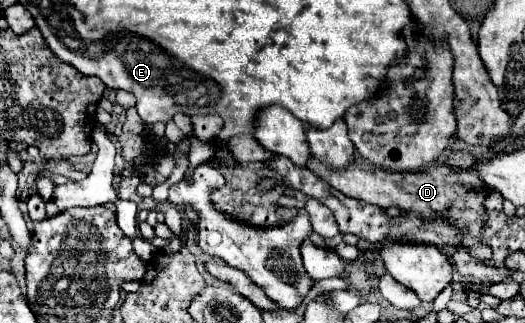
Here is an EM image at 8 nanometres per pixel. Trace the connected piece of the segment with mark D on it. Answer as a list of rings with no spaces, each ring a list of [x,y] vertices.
[[[311,156],[307,162],[307,168],[311,172],[317,172],[317,176],[321,176],[329,186],[343,192],[345,196],[363,200],[367,204],[375,204],[383,210],[391,206],[399,206],[403,212],[415,212],[427,220],[435,220],[435,216],[449,206],[447,214],[451,216],[451,224],[457,226],[459,234],[463,236],[465,248],[479,260],[491,258],[491,250],[477,242],[485,228],[483,202],[485,202],[485,190],[487,190],[485,184],[479,180],[477,172],[453,172],[445,164],[431,164],[417,172],[399,172],[399,170],[385,170],[369,162],[353,162],[349,164],[349,168],[343,168],[341,172],[329,172],[329,168],[321,164],[321,160],[313,160]]]

